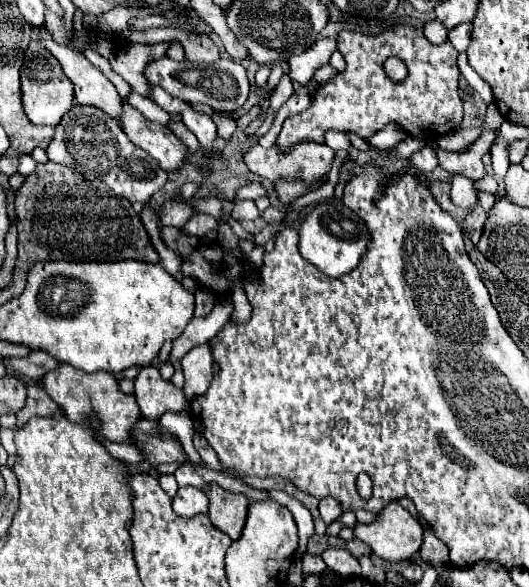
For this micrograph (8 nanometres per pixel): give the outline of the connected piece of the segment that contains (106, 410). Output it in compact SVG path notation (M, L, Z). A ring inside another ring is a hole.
M63 363L57 371L43 377L43 387L71 421L91 421L95 429L109 441L129 443L133 439L131 433L135 423L141 419L141 411L135 395L123 393L113 373L85 373L81 369L73 369L73 365Z

